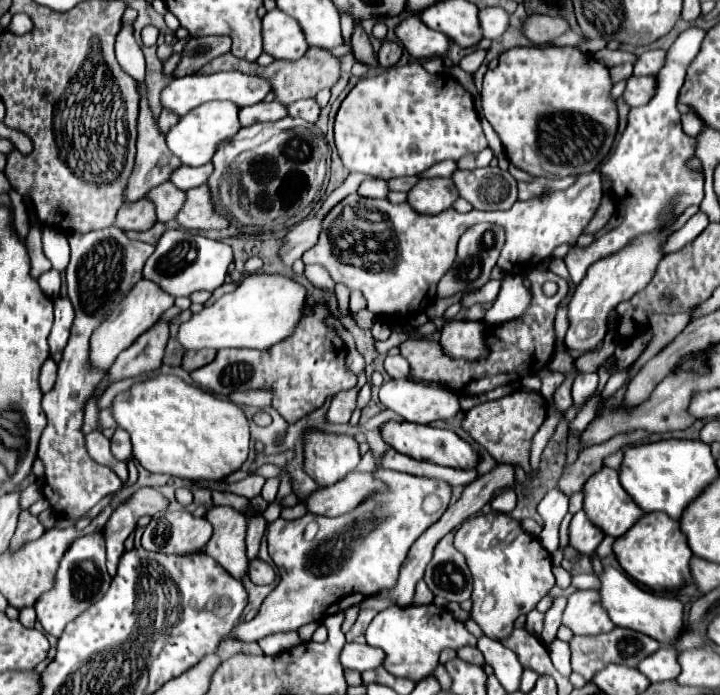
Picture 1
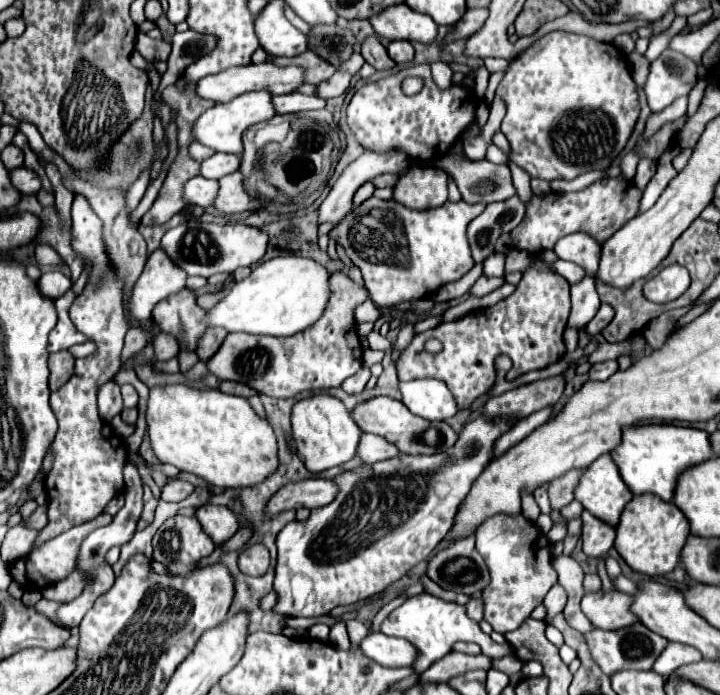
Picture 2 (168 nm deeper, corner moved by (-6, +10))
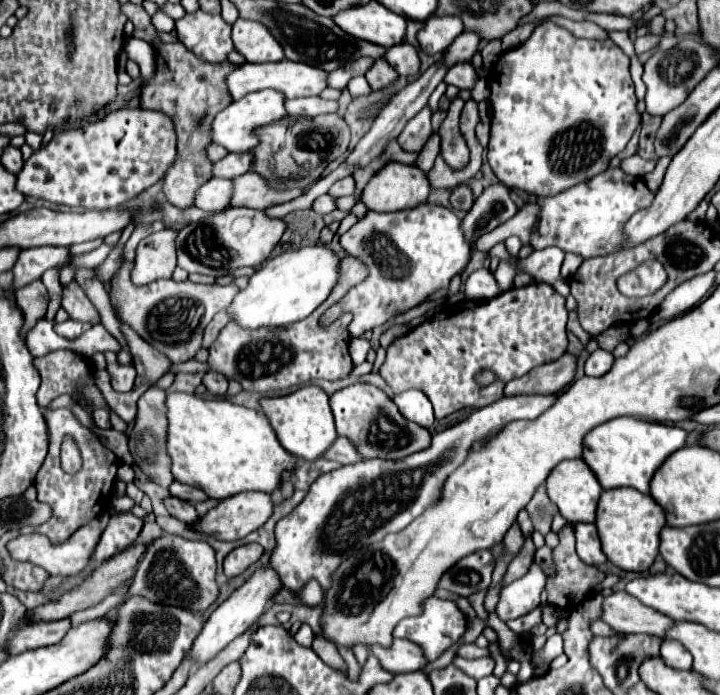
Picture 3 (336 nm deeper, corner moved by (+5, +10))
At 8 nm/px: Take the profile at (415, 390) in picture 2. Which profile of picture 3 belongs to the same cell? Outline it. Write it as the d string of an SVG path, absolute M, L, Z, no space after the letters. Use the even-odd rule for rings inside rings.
M421 390L401 392L401 394L397 394L393 398L393 402L399 406L399 412L407 420L411 420L411 422L415 422L415 424L419 424L423 428L429 428L433 424L433 420L435 420L433 418L433 406L431 406L429 398Z

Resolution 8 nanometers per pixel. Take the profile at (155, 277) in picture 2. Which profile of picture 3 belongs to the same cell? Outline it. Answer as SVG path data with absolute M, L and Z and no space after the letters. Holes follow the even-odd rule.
M165 228L161 232L149 234L137 246L135 268L131 272L131 280L139 286L149 284L159 278L171 278L177 266L177 230Z

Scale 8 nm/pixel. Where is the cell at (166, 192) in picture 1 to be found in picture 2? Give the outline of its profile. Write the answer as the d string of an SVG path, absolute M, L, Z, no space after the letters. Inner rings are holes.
M194 176L184 184L184 204L206 208L212 204L212 196L216 196L216 180L208 180L202 176Z

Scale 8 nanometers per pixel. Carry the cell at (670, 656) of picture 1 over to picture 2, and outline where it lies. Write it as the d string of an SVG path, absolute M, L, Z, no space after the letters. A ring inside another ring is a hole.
M668 642L668 646L662 650L662 654L656 658L654 662L654 670L658 674L662 674L664 678L668 678L676 668L684 666L684 664L692 664L692 662L700 662L702 656L700 652L696 652L690 646L678 644L678 642Z

